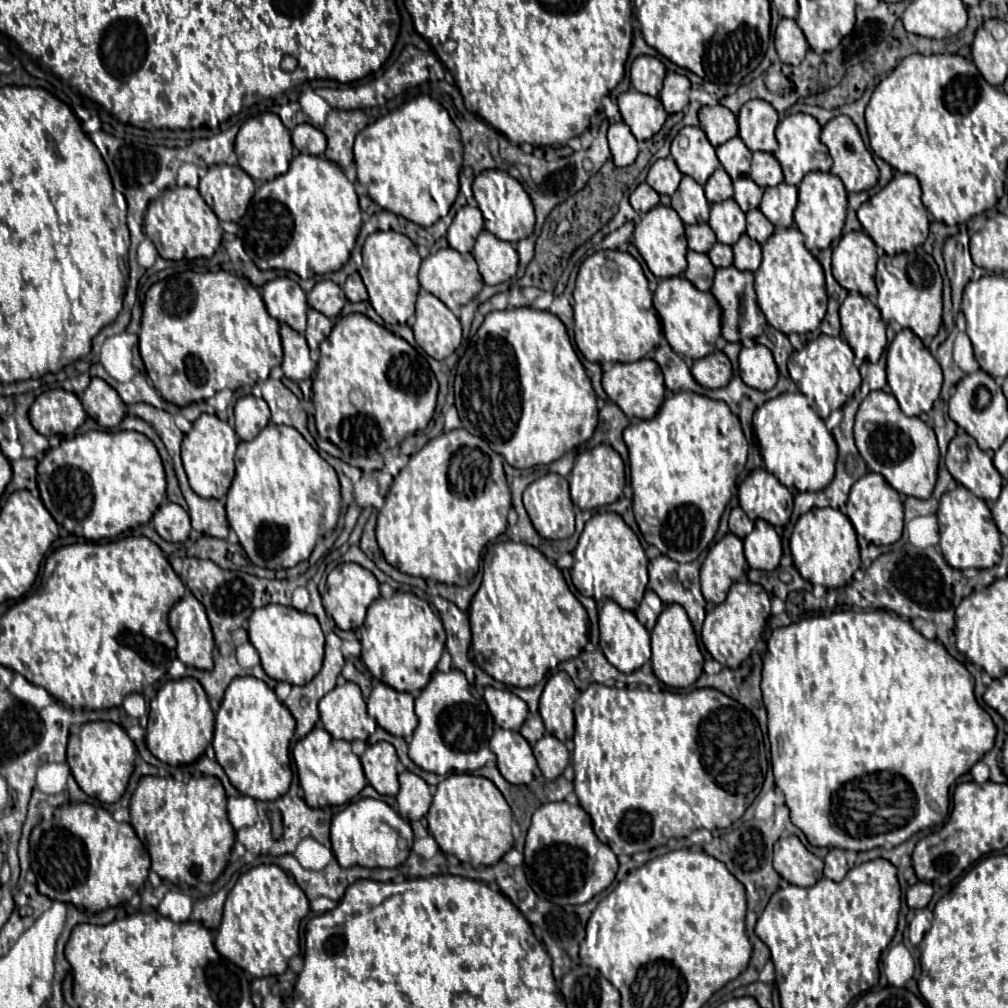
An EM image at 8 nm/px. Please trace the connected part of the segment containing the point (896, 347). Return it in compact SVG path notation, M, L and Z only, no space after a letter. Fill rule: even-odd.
M900 330L888 346L888 384L906 416L920 416L932 408L942 388L942 370L936 358L928 352L918 336L910 330Z

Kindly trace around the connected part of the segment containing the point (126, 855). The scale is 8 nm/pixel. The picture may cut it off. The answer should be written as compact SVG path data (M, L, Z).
M78 802L56 808L50 822L32 830L30 866L44 896L98 912L120 906L138 892L148 878L150 856L130 824L116 822L102 806Z

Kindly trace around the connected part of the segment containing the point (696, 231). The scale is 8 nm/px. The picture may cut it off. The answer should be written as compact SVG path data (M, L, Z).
M708 224L686 226L686 236L688 236L688 248L694 252L708 252L716 242L716 234Z

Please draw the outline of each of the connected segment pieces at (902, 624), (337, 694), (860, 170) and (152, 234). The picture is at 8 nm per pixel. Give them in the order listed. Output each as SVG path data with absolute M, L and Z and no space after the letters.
M840 610L828 616L810 616L784 628L776 628L768 640L764 670L762 670L762 702L768 712L768 736L772 746L772 770L776 786L786 796L792 822L806 834L812 846L842 848L842 850L872 850L872 848L894 848L906 842L912 834L926 828L938 828L950 806L948 790L958 776L968 772L982 756L994 746L996 726L986 710L974 698L974 676L962 662L952 658L942 642L926 640L910 620L900 618L888 610Z
M346 682L330 690L320 702L318 712L324 728L342 740L368 740L376 730L376 720L368 716L366 702L362 698L360 686Z
M836 116L822 128L822 144L828 148L828 152L834 160L834 166L830 172L842 178L848 192L862 192L862 190L872 188L878 182L878 176L880 176L878 166L876 166L872 154L866 150L858 128L854 126L854 122L848 116Z
M170 188L164 190L162 198L156 198L148 204L144 218L144 232L154 242L158 254L166 260L184 260L184 258L212 258L222 240L220 222L214 216L212 208L202 200L196 188Z

